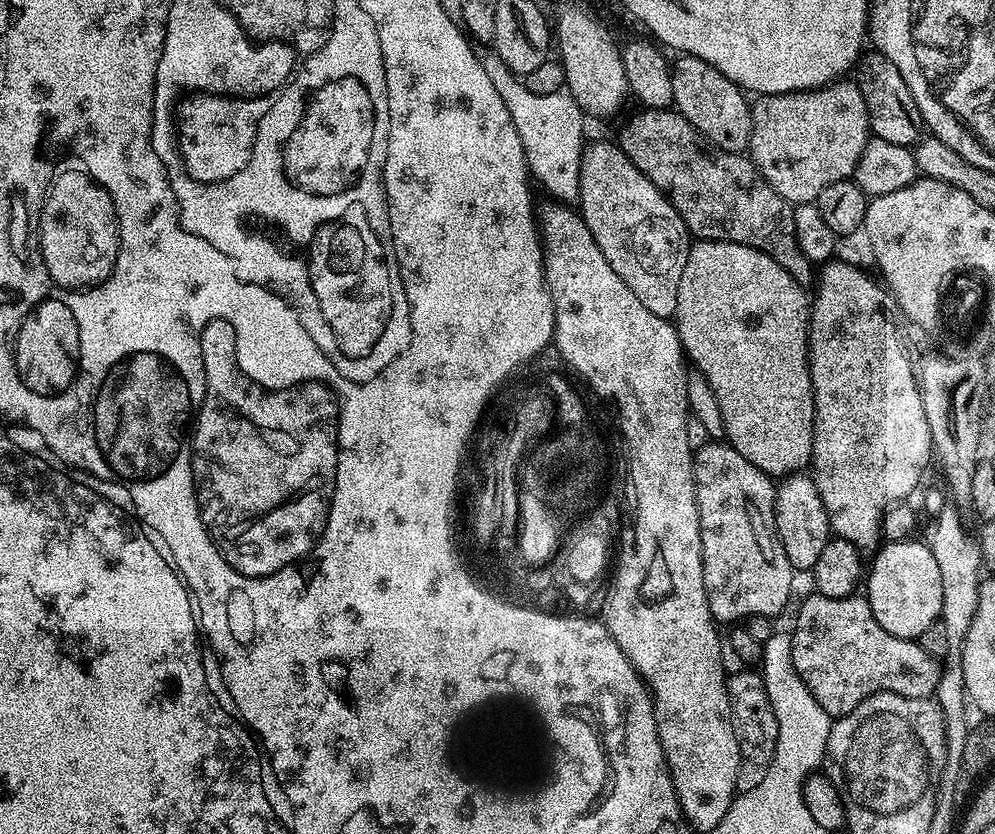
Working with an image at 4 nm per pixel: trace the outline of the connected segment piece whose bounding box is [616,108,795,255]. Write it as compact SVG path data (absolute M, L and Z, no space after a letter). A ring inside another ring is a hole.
M644 108L640 112L623 126L616 142L638 166L639 172L646 174L678 210L691 237L697 241L732 241L769 255L770 238L778 232L774 224L778 224L780 218L790 220L790 235L795 235L793 212L780 216L782 196L773 187L768 189L768 196L732 196L732 192L728 192L732 184L740 188L740 180L752 180L752 172L740 176L740 164L748 157L745 153L713 150L703 133L676 110ZM720 172L732 172L732 176L720 180Z

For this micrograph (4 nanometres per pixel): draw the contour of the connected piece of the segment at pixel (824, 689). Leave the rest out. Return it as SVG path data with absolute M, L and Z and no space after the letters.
M812 594L800 608L800 621L797 622L796 632L792 636L792 661L818 706L822 706L822 710L826 710L826 714L833 718L850 714L875 692L897 692L919 700L931 697L939 686L941 674L937 657L926 654L919 642L898 638L882 630L882 626L878 626L878 618L874 618L870 602L860 594L842 598Z

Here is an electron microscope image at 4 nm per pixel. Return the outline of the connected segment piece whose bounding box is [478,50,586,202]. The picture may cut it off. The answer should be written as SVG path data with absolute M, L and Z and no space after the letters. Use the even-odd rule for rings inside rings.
M495 50L479 53L479 62L486 78L498 90L514 126L520 131L520 141L524 143L524 154L531 165L530 172L553 192L560 202L576 202L580 198L580 154L584 136L585 113L580 111L572 93L563 90L539 97L524 88L523 83L508 69L506 62ZM532 164L536 164L532 168ZM536 175L536 176L535 176Z

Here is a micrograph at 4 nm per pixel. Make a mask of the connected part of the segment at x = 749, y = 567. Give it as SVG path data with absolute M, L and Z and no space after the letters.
M707 442L695 449L692 457L692 477L696 483L696 505L700 515L700 545L702 546L702 574L704 575L704 589L708 595L708 606L712 611L713 617L717 621L723 620L740 620L743 621L749 616L766 616L776 618L776 615L783 610L788 604L788 595L792 592L792 576L794 570L790 566L790 558L786 558L786 550L776 533L776 517L772 514L774 503L774 484L767 472L756 468L738 450L734 450L726 442Z

